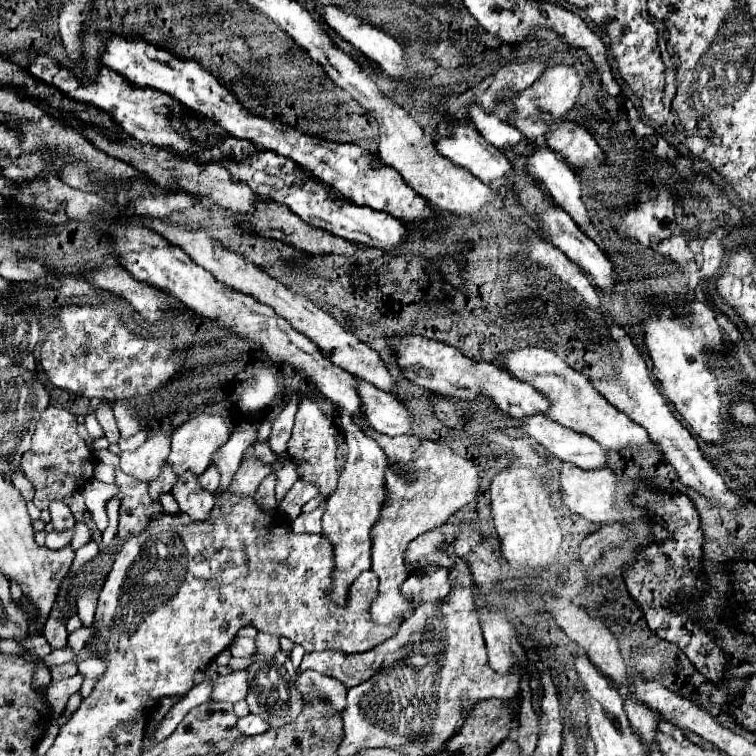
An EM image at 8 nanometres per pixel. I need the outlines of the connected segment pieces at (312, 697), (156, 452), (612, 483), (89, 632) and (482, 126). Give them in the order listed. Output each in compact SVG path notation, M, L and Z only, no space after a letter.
M301 671L295 681L297 691L301 691L305 703L315 703L319 699L325 699L331 703L331 711L341 715L345 711L345 695L347 687L327 675L321 675L317 671Z
M159 429L149 435L149 439L137 449L121 453L121 471L141 479L143 483L151 483L161 473L161 467L169 455L169 441L173 429Z
M563 463L559 473L563 503L577 515L593 521L593 523L613 523L621 519L621 509L615 505L615 491L619 487L619 481L615 479L613 471L603 467L597 471L581 471L575 465Z
M91 625L91 627L87 627L87 629L77 629L77 631L73 631L73 633L69 635L69 645L73 647L75 655L77 655L77 651L81 651L81 647L85 647L85 643L93 637L93 633L95 633L95 627Z
M479 105L469 107L469 117L473 119L473 125L483 135L483 139L487 139L497 149L503 149L505 145L515 145L523 139L523 135L515 127L509 127L507 121L501 121L497 115L483 111L483 107Z

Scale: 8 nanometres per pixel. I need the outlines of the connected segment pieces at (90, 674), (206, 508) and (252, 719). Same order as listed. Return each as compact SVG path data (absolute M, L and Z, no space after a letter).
M85 659L85 661L77 663L77 667L85 679L95 679L105 673L105 663L101 659Z
M185 473L177 479L177 485L173 487L173 497L179 503L181 511L187 513L193 521L205 521L215 505L213 493L205 491L199 485L197 475L193 473Z
M247 715L247 717L241 717L237 721L237 729L243 735L259 735L259 733L265 733L269 729L269 725L265 721L261 723L259 715Z

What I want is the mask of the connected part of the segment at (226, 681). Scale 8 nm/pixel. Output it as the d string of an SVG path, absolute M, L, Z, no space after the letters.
M237 671L229 675L217 675L213 679L213 695L211 701L227 701L237 703L247 695L247 673Z

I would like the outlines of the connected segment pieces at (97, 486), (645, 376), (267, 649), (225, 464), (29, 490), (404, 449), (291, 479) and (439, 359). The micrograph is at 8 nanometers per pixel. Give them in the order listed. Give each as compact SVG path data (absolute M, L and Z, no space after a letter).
M89 479L85 487L81 489L81 495L85 497L87 509L93 513L93 521L99 531L107 527L107 515L105 515L105 505L109 499L117 495L117 485L107 485L97 479Z
M611 323L611 335L613 339L617 341L619 349L621 349L621 361L619 361L619 375L617 379L611 379L611 381L599 381L599 379L593 379L593 387L605 395L605 399L615 405L619 411L623 411L625 415L629 415L635 423L639 423L641 427L647 429L649 437L659 443L659 447L663 449L665 453L665 459L677 469L679 473L679 479L683 485L707 495L711 501L719 503L719 505L725 505L727 509L735 509L737 503L739 503L739 497L735 493L731 493L721 475L711 467L711 463L703 457L701 449L697 447L697 441L691 437L691 433L687 431L687 427L675 419L675 415L671 413L665 397L659 393L639 349L633 345L633 341L625 335L625 331L621 327L617 327L615 323Z
M259 633L255 637L255 645L257 645L257 651L255 653L261 653L261 655L269 655L269 657L275 657L281 647L279 647L279 639L275 635L265 635L265 633Z
M251 429L251 431L237 431L229 437L229 441L213 455L211 463L219 469L219 475L221 475L221 483L219 483L219 489L217 491L225 491L229 489L231 481L233 481L233 475L235 471L239 469L241 465L241 457L243 453L247 451L249 445L253 445L257 439L257 431Z
M15 473L13 475L13 485L19 489L19 493L23 495L25 501L33 499L33 485L23 477L23 473Z
M361 421L361 427L379 443L389 461L385 475L389 503L385 503L380 519L371 529L371 570L379 578L379 595L377 601L373 601L373 619L379 625L389 625L397 619L409 617L413 609L411 603L401 595L401 583L411 575L411 571L417 569L405 563L407 545L417 535L441 527L453 513L471 503L479 491L479 477L477 467L471 461L455 455L445 443L435 443L411 435L381 435L365 421Z
M287 461L275 475L277 475L277 491L275 493L277 493L277 501L281 501L285 497L285 493L291 489L291 485L299 479L297 467L293 461Z
M407 335L407 337L391 337L391 347L403 377L417 383L419 387L429 389L431 393L461 401L487 401L499 407L503 413L517 419L543 413L549 407L547 397L535 391L529 383L513 379L507 371L503 371L493 363L469 359L459 349L445 345L441 341L423 339L419 335Z

